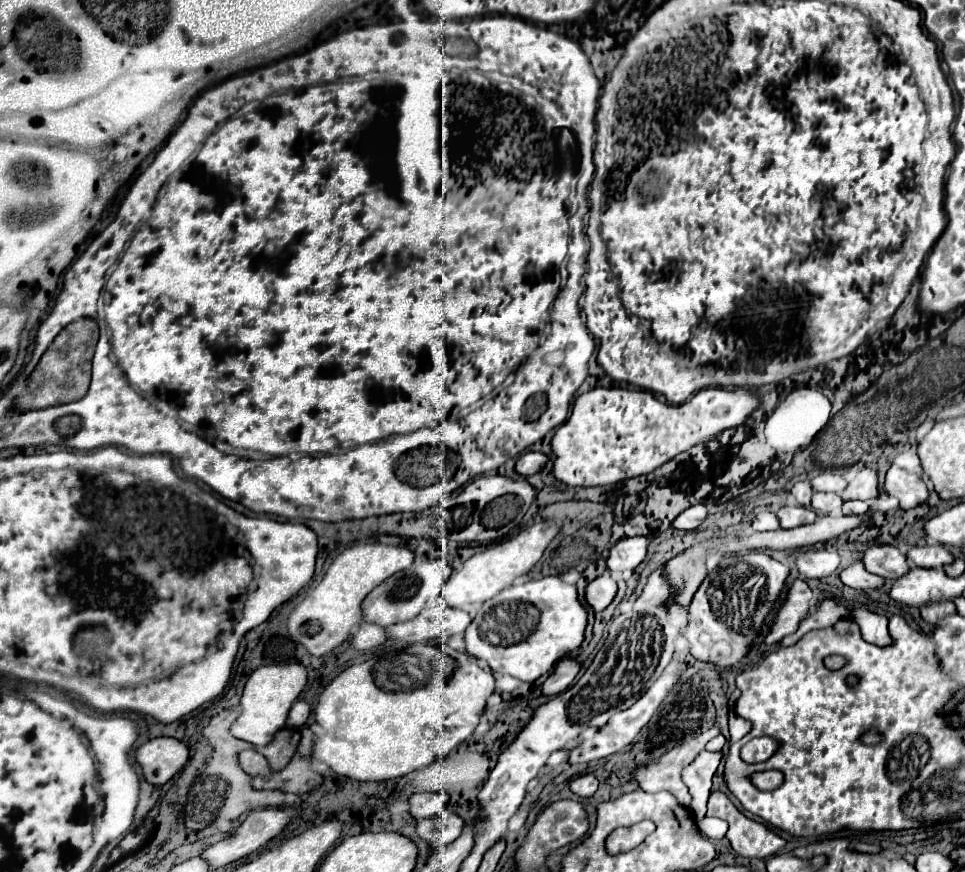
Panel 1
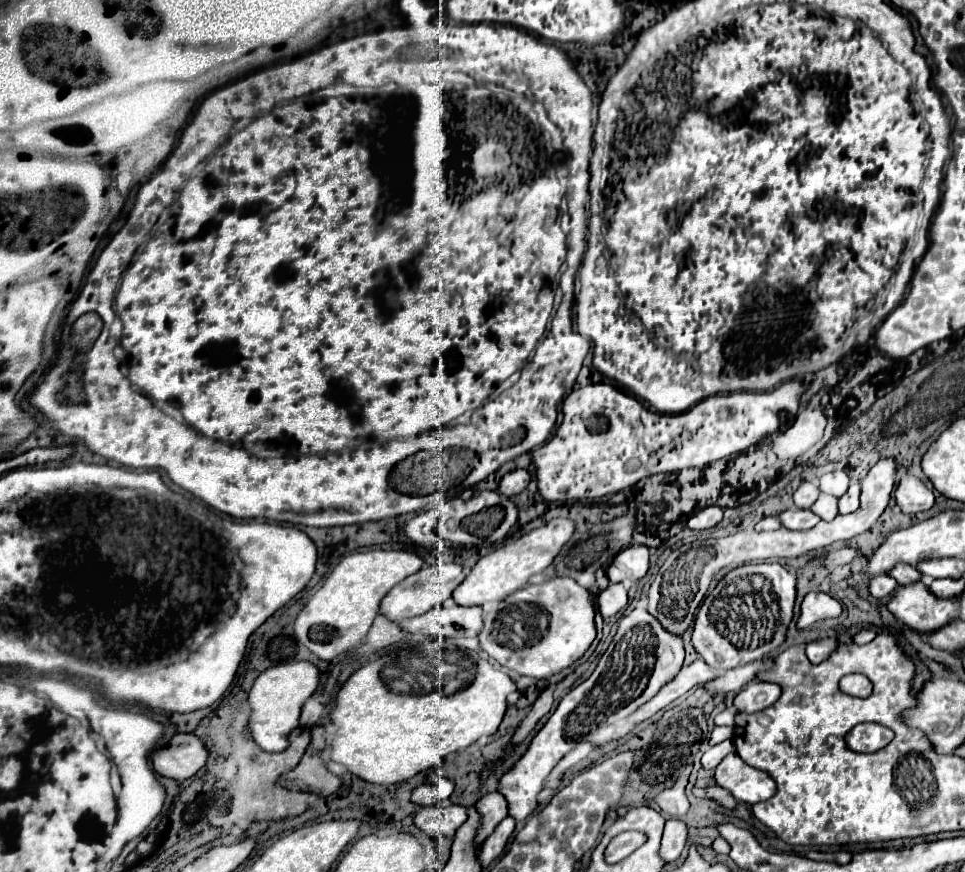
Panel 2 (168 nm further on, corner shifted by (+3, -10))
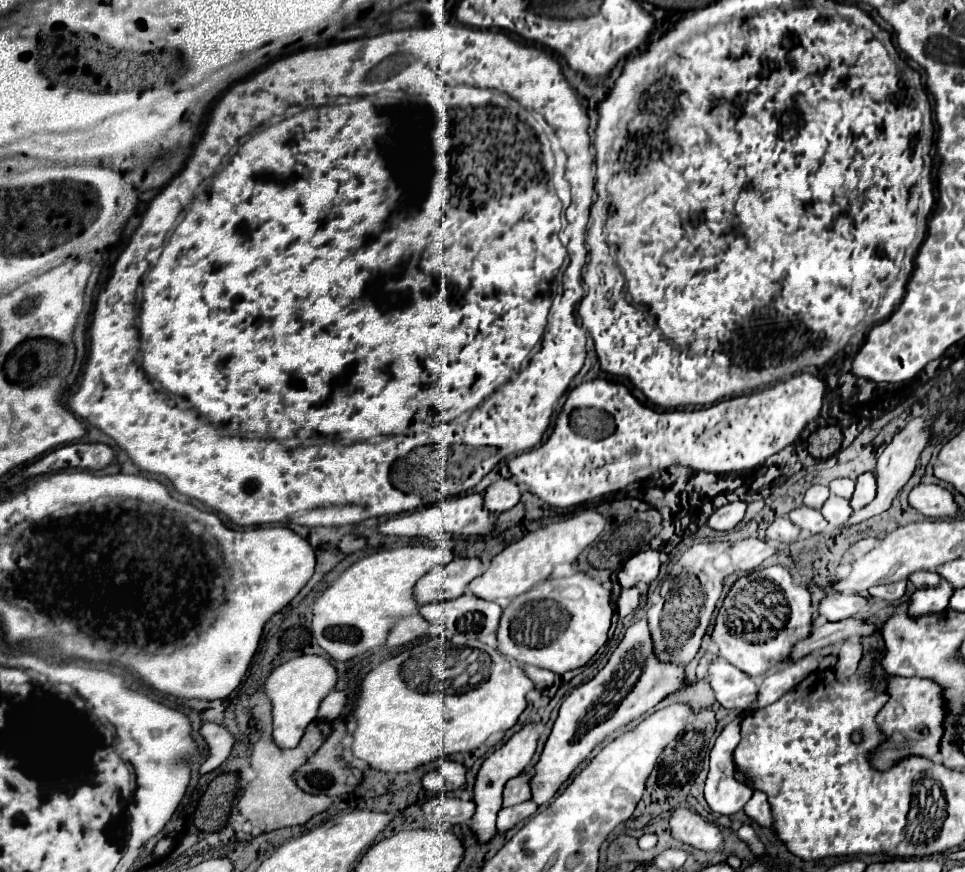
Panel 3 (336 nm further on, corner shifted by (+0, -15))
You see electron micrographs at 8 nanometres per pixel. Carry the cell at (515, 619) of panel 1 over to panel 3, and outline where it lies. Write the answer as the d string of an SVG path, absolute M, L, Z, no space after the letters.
M576 572L560 580L546 580L514 598L504 610L498 630L498 650L518 662L564 674L582 668L600 646L604 646L612 614L612 590L606 590L586 572Z

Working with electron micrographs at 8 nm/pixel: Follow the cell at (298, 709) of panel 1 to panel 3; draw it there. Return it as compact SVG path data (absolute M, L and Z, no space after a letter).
M332 690L320 704L320 712L318 712L318 718L322 720L334 720L340 716L342 708L346 706L346 692L340 692L340 690Z

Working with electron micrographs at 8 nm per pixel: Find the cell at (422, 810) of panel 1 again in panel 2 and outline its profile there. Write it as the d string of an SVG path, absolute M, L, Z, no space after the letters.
M439 777L435 783L417 787L411 793L411 803L419 807L433 807L433 805L439 805L441 801L447 801L451 793L453 793L453 783L445 777Z

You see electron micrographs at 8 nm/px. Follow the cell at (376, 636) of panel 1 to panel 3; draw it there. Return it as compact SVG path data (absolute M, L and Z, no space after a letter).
M420 614L406 616L400 622L396 622L392 634L388 634L388 638L386 638L386 646L394 648L394 646L408 644L408 642L420 638L422 634L426 634L428 628L430 628L430 624Z

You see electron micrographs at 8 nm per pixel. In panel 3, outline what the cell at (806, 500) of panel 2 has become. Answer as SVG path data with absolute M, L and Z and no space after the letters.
M818 484L818 486L808 488L808 492L806 492L806 496L804 496L804 504L808 504L808 506L812 506L812 508L820 510L820 508L822 508L822 504L828 500L828 496L830 496L828 486Z

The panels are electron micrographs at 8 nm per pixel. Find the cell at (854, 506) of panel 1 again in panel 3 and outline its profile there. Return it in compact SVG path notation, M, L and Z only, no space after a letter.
M872 472L860 474L850 504L854 506L854 510L860 510L860 508L864 508L874 496L876 496L876 480L874 480L874 474L872 474Z

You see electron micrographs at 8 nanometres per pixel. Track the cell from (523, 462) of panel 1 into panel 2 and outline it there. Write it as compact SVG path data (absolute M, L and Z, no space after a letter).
M515 469L501 479L499 493L505 497L515 497L529 485L529 481L531 481L531 473L527 469Z

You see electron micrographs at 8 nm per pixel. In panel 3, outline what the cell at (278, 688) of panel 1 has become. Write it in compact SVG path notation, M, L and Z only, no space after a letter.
M296 656L280 664L266 680L266 694L272 700L274 716L274 740L280 748L296 748L306 726L316 718L320 702L330 690L334 690L338 680L336 668L324 656Z

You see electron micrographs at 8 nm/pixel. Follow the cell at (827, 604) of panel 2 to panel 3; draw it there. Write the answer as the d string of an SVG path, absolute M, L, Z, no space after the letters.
M840 594L840 596L826 596L820 602L820 614L826 616L826 620L844 620L844 618L852 618L858 612L862 612L868 606L870 598L860 596L860 594Z

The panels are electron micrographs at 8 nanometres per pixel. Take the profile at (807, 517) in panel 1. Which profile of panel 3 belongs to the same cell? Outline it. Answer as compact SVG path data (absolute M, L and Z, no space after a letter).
M798 506L790 512L790 518L796 526L800 526L802 530L810 532L810 534L820 534L826 530L828 522L826 518L820 514L820 510L814 510L810 506Z

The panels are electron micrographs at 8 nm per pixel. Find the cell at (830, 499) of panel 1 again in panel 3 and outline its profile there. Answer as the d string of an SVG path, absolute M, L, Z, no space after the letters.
M830 496L826 500L826 504L822 506L820 510L824 514L824 518L830 522L830 526L842 526L848 522L848 518L852 516L852 506L846 498L840 498L840 496Z

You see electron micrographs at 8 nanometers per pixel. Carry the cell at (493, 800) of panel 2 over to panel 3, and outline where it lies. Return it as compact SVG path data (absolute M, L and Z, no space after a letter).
M526 772L514 776L510 779L503 791L502 807L514 806L514 804L520 804L524 800L530 800L532 792L530 792L530 776Z

